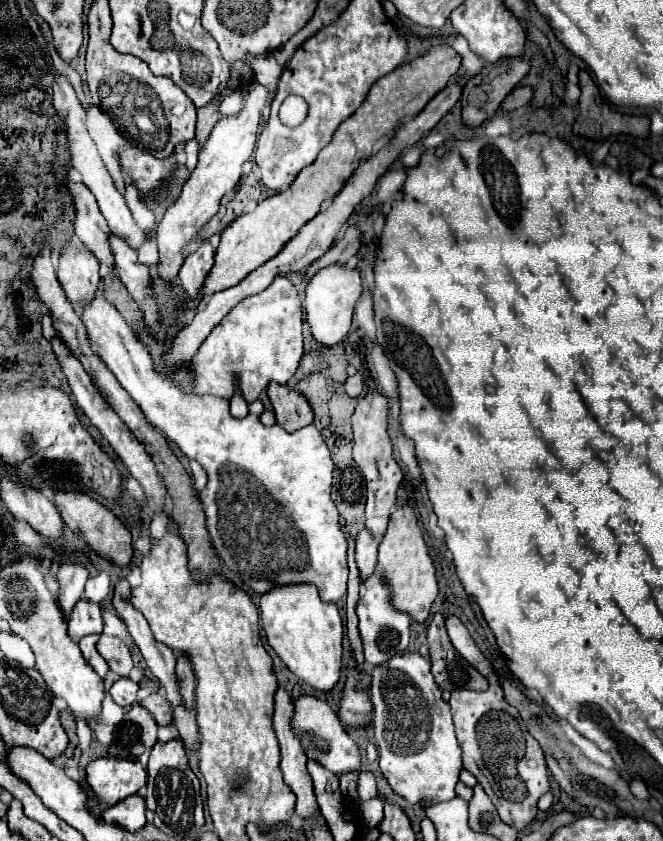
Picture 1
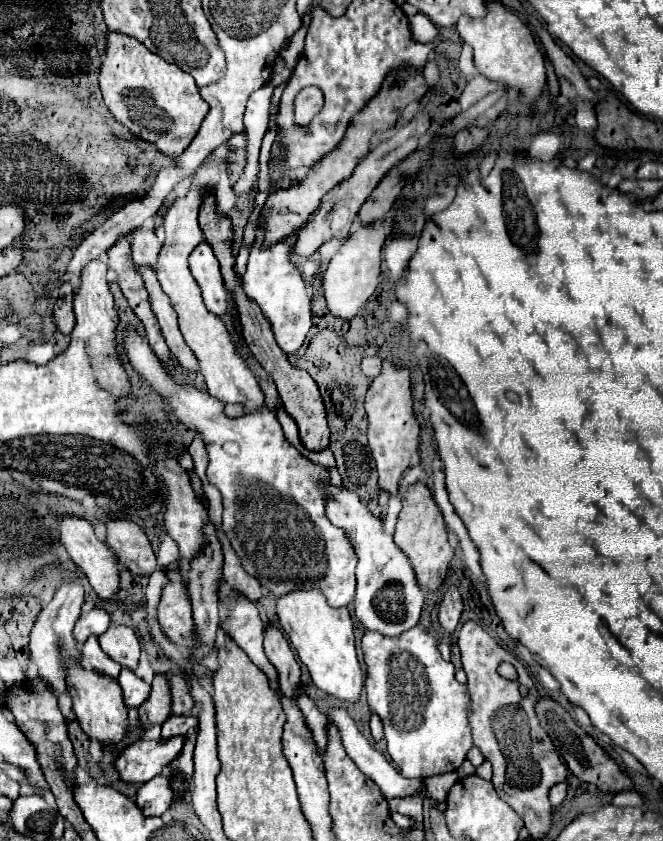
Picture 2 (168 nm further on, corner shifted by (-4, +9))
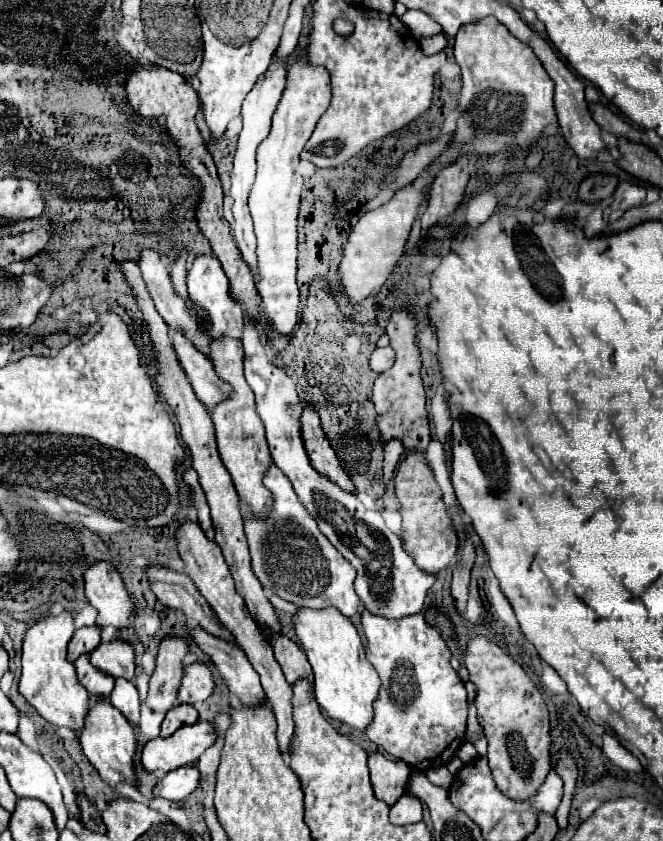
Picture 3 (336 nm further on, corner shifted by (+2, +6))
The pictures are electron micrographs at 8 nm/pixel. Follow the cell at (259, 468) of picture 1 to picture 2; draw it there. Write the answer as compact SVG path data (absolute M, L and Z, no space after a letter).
M128 328L128 336L124 338L124 348L128 352L128 362L134 370L168 402L168 408L178 416L182 424L200 432L206 442L206 450L210 454L208 466L208 480L222 492L224 504L224 530L236 550L242 566L248 574L258 578L258 582L268 588L276 598L284 596L294 590L314 590L318 588L330 606L344 608L354 602L356 590L356 552L348 542L348 536L342 528L336 528L324 516L324 492L318 488L318 480L328 478L328 470L316 466L308 458L304 458L284 436L280 422L268 408L260 412L242 416L242 418L228 418L224 414L224 404L212 398L208 392L200 392L190 384L178 384L174 376L160 364L156 354L150 350L146 338L138 336L134 330Z

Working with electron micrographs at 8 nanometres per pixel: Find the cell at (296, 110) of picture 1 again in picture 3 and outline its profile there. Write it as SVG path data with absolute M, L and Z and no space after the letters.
M298 59L288 71L288 85L282 93L278 109L272 119L270 135L258 147L258 173L250 193L250 215L254 221L254 233L258 239L258 281L256 291L264 301L266 313L274 329L280 335L292 335L298 325L300 291L296 283L296 217L300 207L302 177L296 173L300 151L310 139L318 119L330 103L330 79L324 67L310 67L304 59Z

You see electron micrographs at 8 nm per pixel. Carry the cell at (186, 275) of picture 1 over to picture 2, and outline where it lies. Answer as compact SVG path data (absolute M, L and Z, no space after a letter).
M202 242L190 254L190 272L202 288L204 304L216 316L224 316L228 312L228 292L224 288L224 280L220 274L218 260L212 252L212 246Z

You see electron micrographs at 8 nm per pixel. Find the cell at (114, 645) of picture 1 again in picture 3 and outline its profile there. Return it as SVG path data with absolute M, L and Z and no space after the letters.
M112 639L108 643L100 643L90 653L90 663L108 675L134 679L134 667L136 667L134 649L124 639Z

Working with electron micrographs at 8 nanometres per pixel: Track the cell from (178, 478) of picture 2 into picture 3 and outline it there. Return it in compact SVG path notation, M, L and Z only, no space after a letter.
M184 519L182 525L176 529L176 549L180 553L180 559L184 561L184 573L194 581L196 589L202 593L202 597L208 601L208 605L216 613L218 621L226 627L226 631L232 635L234 643L246 653L248 661L252 663L252 667L260 675L264 693L268 697L268 703L272 705L272 711L274 711L274 717L278 723L278 729L276 729L278 747L286 757L290 757L292 755L292 741L294 741L294 727L296 727L294 715L292 715L292 687L286 683L282 669L278 667L278 661L274 659L272 647L266 643L266 639L258 631L254 619L250 617L244 599L236 593L234 579L228 571L228 565L222 557L220 547L216 545L216 541L210 541L204 535L204 531L196 519Z

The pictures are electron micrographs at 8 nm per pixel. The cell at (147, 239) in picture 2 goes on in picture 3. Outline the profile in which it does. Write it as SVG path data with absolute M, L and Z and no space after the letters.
M140 249L140 259L138 259L142 277L146 281L146 287L152 295L152 301L158 309L158 313L164 317L164 321L170 327L182 327L190 339L194 339L194 345L206 353L208 351L208 341L200 335L196 329L194 319L186 313L186 303L174 295L174 289L170 287L170 275L166 271L166 265L154 249Z

